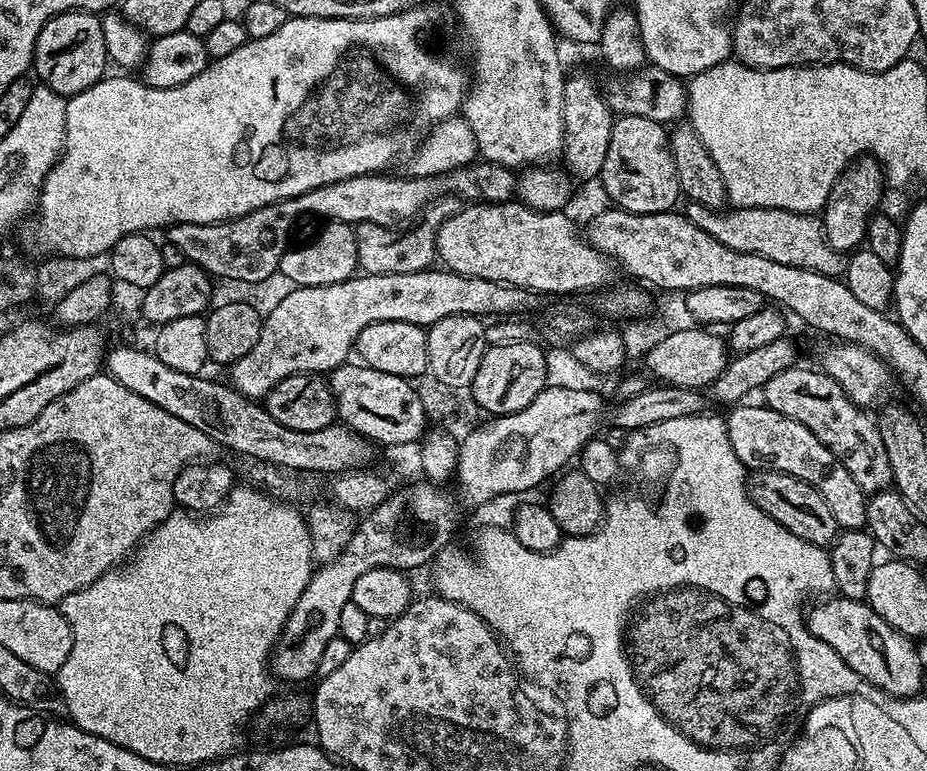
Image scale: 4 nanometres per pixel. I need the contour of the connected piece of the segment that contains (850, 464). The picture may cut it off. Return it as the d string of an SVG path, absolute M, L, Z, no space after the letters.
M793 366L774 374L762 389L763 403L778 414L786 414L786 418L794 418L794 422L802 422L850 470L854 482L862 486L865 494L886 492L893 487L890 458L886 458L886 446L882 446L880 425L872 420L865 409L860 408L850 399L823 370L800 368Z

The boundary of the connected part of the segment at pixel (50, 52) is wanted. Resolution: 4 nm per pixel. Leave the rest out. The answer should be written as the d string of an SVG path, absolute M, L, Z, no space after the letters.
M77 10L50 18L36 39L32 51L32 68L36 72L35 79L43 87L65 98L82 94L82 90L90 90L90 86L104 79L110 68L101 17L94 12Z

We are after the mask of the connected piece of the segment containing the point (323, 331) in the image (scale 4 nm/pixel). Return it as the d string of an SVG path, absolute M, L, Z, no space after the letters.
M436 266L426 272L414 274L357 274L330 286L293 287L288 291L292 292L286 293L263 317L258 342L254 342L254 350L250 350L250 354L242 354L242 358L238 358L230 366L232 387L249 398L267 397L268 392L274 390L278 382L282 382L282 378L290 378L299 372L332 372L353 355L358 334L362 334L362 330L366 330L366 326L374 322L410 322L427 326L451 316L512 318L520 314L516 312L524 312L527 308L534 307L538 300L537 293L529 292L526 288L490 282L486 278L470 278L457 272L441 270Z

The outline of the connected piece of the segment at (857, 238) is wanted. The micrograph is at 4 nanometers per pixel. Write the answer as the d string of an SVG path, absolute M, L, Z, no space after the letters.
M864 155L854 160L845 168L822 209L822 223L827 242L832 249L841 254L849 253L858 248L865 239L866 227L870 217L877 211L877 204L886 189L883 168L875 157Z

